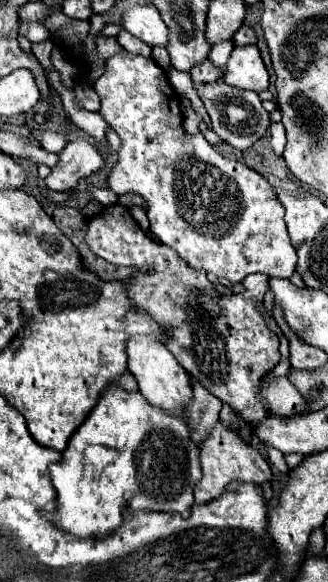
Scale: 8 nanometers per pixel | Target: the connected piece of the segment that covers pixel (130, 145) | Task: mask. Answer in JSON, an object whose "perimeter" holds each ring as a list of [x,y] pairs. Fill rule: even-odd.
{"perimeter":[[[122,52],[114,54],[106,62],[106,72],[98,78],[94,90],[102,100],[100,116],[104,116],[122,140],[118,150],[120,158],[108,178],[108,186],[116,194],[138,194],[146,200],[150,230],[158,242],[176,250],[194,270],[226,278],[232,284],[242,282],[254,272],[276,278],[290,278],[294,274],[298,256],[286,232],[284,208],[276,200],[268,180],[246,164],[220,156],[202,134],[188,134],[184,130],[180,96],[170,86],[166,72],[152,58]]]}

